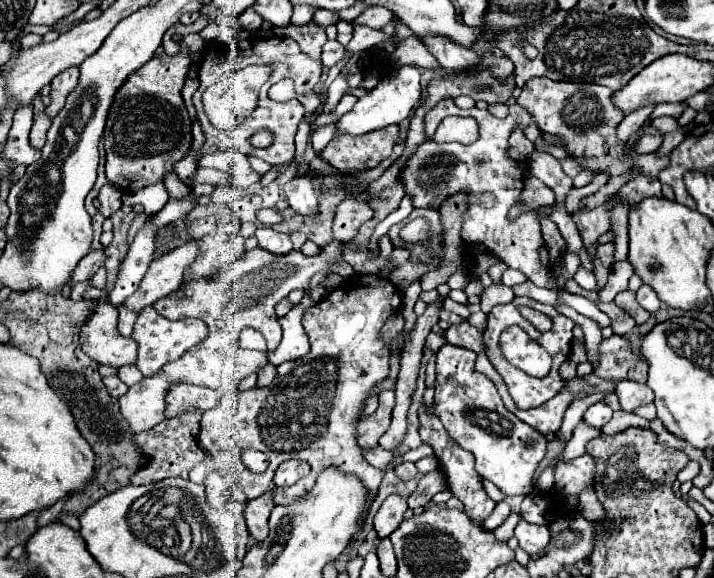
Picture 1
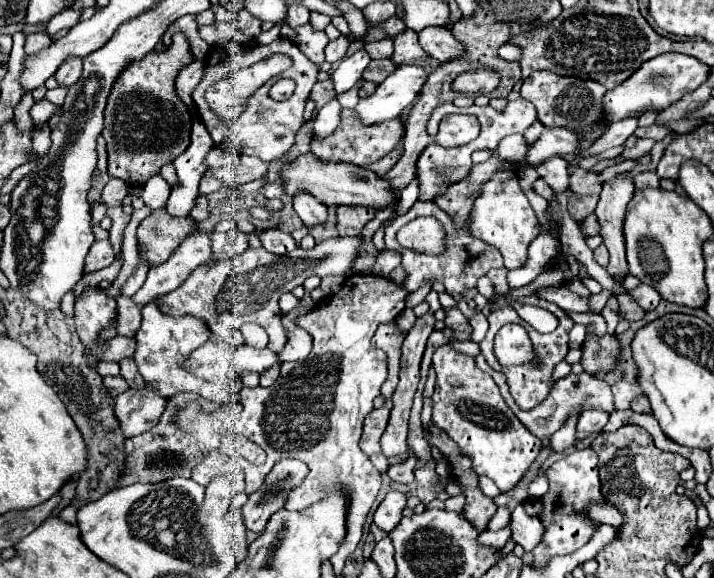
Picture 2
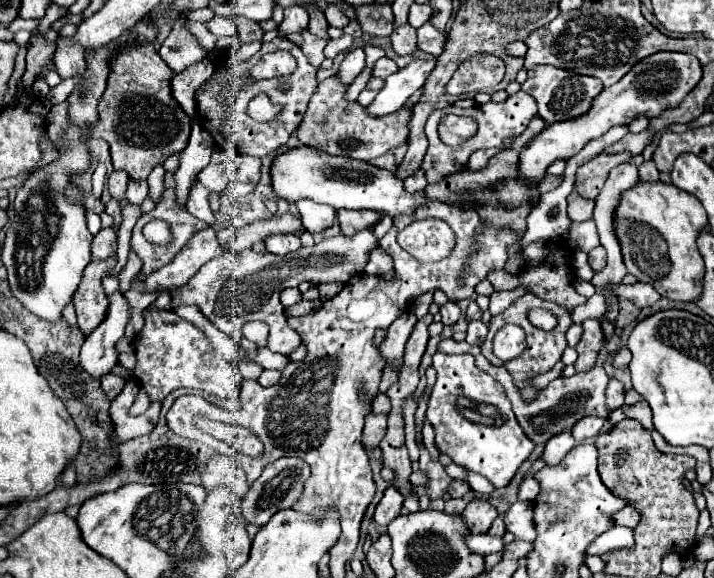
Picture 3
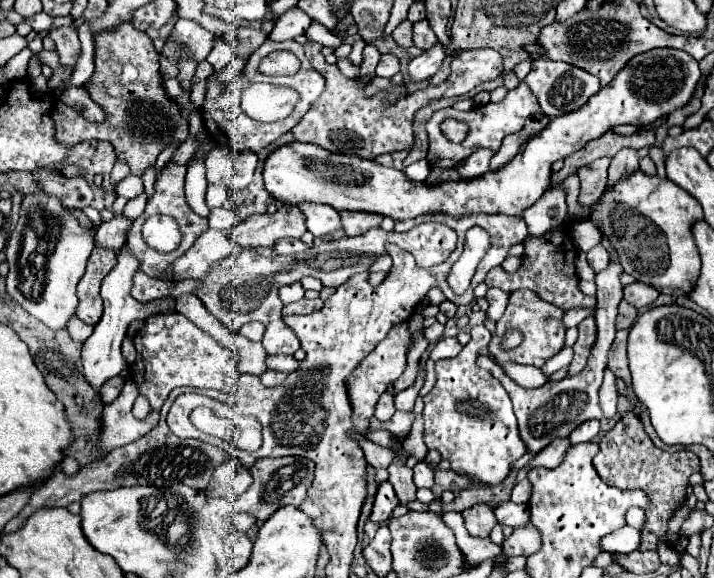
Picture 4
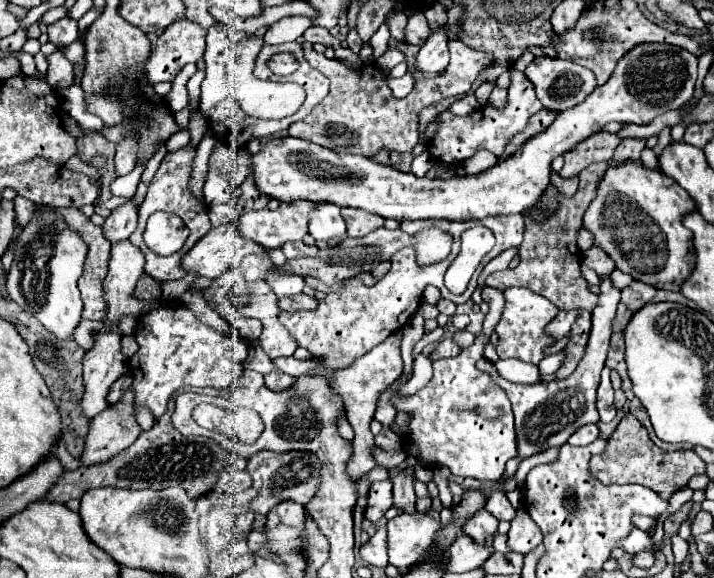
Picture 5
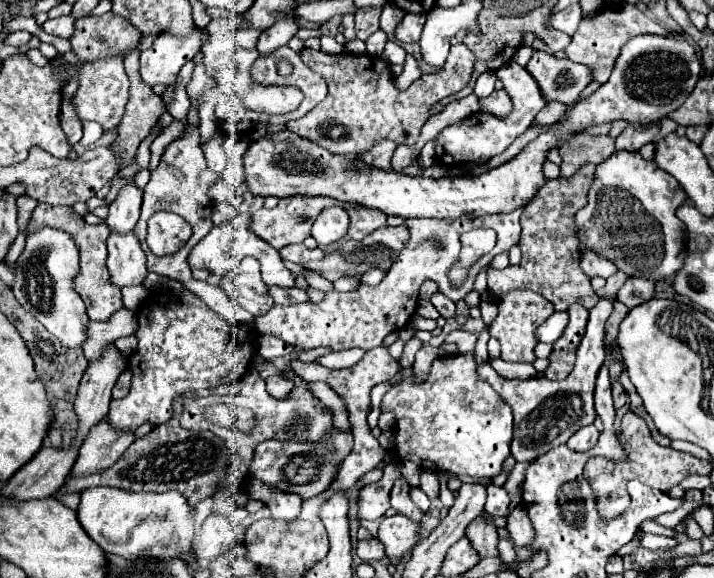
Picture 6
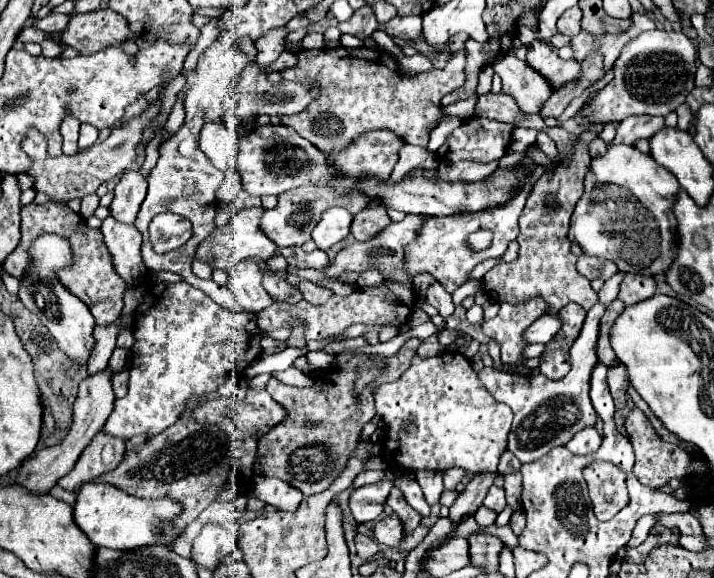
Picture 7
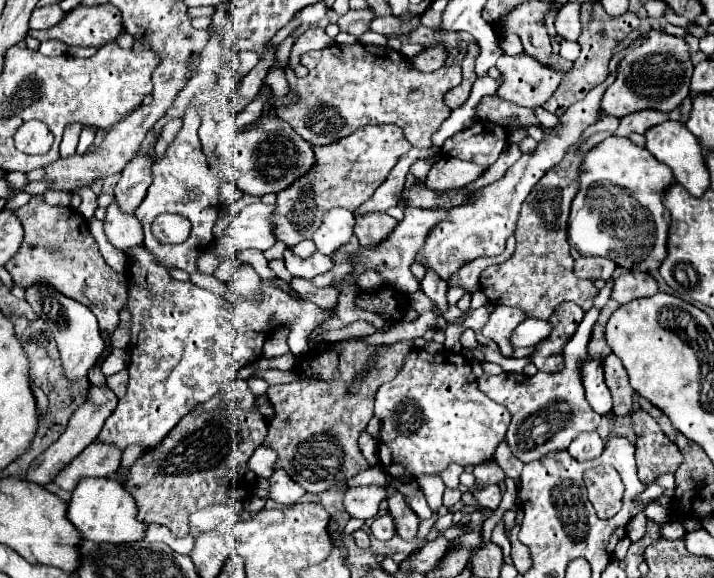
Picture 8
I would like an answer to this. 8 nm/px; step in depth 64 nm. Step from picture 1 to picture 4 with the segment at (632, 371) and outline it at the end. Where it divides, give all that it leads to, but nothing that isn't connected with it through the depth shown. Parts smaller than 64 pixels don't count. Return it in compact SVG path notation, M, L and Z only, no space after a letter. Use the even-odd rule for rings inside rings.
M586 318L578 324L580 336L574 344L574 360L570 364L570 374L580 374L588 362L590 350L596 342L596 320L594 318Z

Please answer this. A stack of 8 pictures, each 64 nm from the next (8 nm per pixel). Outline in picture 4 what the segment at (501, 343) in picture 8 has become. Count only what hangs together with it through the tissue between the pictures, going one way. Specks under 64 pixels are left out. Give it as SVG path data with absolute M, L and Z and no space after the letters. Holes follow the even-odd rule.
M530 290L512 292L504 316L496 322L496 330L494 330L492 340L488 344L488 352L494 356L494 360L498 364L516 362L516 364L524 364L524 366L542 368L548 358L552 358L554 354L558 354L564 348L566 326L562 324L562 316L564 316L564 310L560 310L558 306L554 306L550 302L544 302L538 294L532 294ZM510 328L518 328L524 334L524 342L518 348L510 350L510 352L502 352L500 342L502 342L504 332L510 330Z

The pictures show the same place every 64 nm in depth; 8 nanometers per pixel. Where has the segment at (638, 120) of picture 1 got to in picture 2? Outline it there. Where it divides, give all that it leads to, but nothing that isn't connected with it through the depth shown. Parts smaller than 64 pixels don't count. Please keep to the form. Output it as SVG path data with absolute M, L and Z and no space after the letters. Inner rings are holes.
M630 116L620 122L614 122L610 126L610 130L606 132L606 136L602 136L602 140L598 140L598 144L594 144L594 148L590 148L590 152L580 152L580 156L592 156L592 154L610 150L614 146L622 146L634 134L636 128L638 128L638 116Z

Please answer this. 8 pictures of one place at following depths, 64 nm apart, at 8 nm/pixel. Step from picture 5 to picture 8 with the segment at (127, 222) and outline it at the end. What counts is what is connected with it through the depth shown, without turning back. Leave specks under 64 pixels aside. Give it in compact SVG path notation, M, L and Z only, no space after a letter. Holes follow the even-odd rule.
M138 154L122 170L122 176L114 188L114 194L116 194L118 208L124 214L134 214L134 210L144 200L146 190L148 190L150 180L152 180L150 168L152 168L152 160L148 158L148 154Z

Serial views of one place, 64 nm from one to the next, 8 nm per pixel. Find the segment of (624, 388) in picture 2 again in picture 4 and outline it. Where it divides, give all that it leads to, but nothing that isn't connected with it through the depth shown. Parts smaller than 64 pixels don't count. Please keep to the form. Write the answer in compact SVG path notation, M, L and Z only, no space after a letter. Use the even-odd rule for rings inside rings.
M610 370L604 372L604 384L600 388L600 406L604 416L614 416L618 404L618 390L616 390L616 376Z

